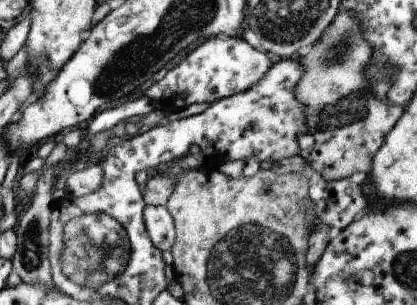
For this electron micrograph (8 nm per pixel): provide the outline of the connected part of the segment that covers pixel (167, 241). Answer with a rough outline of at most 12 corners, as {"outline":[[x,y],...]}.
{"outline":[[147,204],[144,220],[152,242],[171,251],[177,232],[168,207]]}

